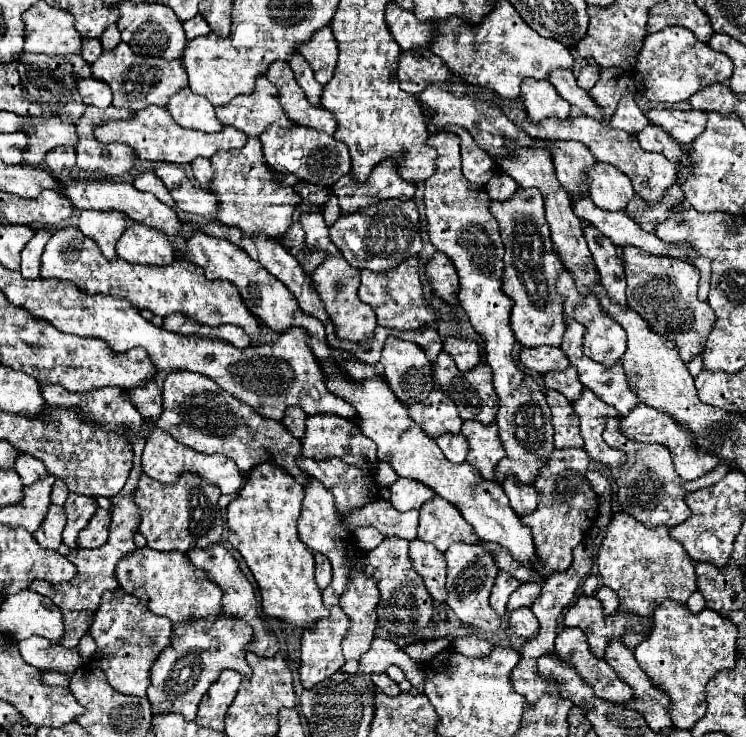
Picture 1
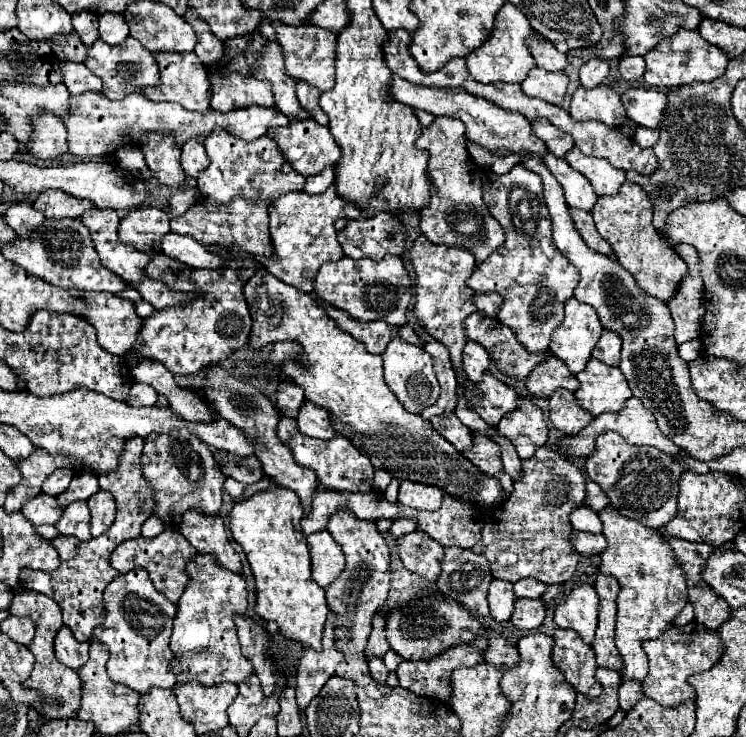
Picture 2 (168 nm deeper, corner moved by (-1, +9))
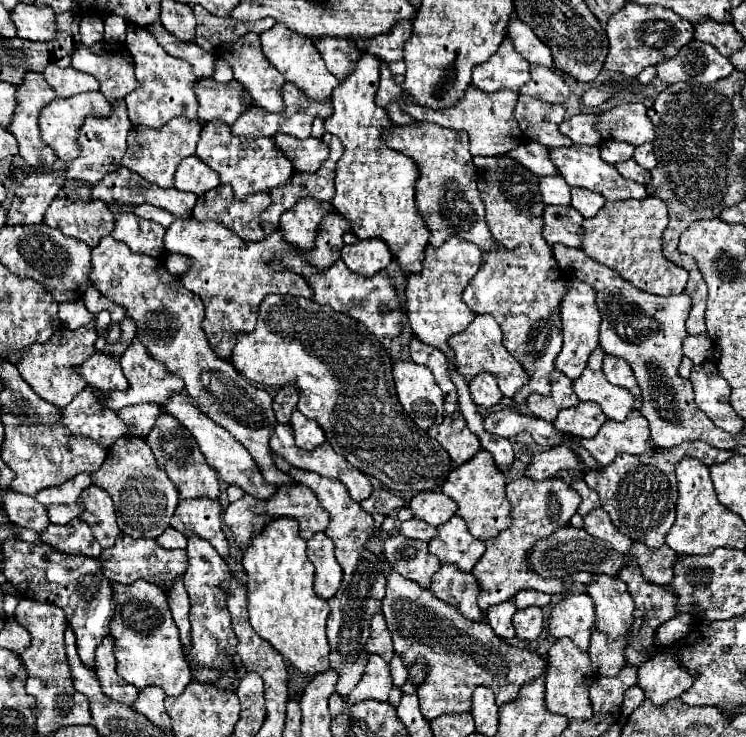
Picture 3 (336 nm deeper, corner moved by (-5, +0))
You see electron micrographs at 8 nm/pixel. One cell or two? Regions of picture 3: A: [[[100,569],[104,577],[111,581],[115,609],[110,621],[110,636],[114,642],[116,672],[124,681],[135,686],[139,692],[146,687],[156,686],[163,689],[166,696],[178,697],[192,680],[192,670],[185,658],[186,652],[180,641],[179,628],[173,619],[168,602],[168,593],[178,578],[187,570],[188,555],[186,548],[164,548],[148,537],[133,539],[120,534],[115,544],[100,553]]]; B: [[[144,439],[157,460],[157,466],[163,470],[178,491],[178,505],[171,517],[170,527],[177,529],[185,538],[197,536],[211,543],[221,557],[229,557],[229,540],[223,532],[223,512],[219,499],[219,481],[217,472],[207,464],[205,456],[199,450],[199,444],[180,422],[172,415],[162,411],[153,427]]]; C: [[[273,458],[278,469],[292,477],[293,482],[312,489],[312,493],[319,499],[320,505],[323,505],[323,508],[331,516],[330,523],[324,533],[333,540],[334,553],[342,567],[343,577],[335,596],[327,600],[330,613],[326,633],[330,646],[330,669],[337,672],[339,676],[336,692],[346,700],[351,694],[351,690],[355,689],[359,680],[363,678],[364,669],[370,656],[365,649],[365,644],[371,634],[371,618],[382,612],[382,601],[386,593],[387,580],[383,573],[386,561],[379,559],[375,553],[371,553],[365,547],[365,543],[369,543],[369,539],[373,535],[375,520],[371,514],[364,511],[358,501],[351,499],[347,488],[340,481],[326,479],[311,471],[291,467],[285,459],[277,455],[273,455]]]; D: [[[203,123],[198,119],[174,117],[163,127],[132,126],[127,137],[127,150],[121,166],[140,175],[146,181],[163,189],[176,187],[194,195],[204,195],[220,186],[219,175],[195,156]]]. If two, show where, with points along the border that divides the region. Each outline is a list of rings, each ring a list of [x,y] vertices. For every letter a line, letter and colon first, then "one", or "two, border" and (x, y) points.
A: two, border (112, 584), (128, 584), (138, 578), (142, 578), (145, 581), (153, 582), (167, 594)
B: two, border (216, 500), (206, 497), (194, 497), (178, 502)
C: one
D: two, border (194, 154), (186, 156), (178, 164), (173, 175), (174, 185)

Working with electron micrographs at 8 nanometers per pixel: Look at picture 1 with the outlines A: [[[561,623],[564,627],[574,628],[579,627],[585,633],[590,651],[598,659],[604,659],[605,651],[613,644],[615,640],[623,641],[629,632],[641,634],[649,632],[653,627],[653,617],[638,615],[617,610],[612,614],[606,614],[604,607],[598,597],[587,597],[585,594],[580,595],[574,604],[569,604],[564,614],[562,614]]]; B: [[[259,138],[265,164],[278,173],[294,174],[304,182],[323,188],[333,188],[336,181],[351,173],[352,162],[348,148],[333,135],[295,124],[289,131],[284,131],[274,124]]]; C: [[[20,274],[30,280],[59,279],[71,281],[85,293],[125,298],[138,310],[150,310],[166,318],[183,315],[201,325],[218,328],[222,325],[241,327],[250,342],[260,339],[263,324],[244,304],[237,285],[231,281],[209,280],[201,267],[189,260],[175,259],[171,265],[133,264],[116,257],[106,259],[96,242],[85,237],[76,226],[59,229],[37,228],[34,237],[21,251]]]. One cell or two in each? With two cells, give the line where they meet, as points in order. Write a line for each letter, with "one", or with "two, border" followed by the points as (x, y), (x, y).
A: one
B: one
C: two, border (53, 231), (44, 245), (40, 258), (40, 277)

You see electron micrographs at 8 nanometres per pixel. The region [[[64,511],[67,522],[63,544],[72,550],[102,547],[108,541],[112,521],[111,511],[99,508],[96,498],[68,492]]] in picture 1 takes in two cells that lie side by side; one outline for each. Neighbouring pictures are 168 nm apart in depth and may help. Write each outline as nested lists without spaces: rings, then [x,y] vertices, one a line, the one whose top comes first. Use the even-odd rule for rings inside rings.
[[[68,492],[64,511],[67,522],[62,535],[63,544],[68,545],[72,550],[77,549],[78,533],[88,524],[99,505],[96,498],[78,493]]]
[[[98,508],[84,529],[79,531],[77,548],[97,548],[106,544],[110,534],[111,521],[111,511]]]

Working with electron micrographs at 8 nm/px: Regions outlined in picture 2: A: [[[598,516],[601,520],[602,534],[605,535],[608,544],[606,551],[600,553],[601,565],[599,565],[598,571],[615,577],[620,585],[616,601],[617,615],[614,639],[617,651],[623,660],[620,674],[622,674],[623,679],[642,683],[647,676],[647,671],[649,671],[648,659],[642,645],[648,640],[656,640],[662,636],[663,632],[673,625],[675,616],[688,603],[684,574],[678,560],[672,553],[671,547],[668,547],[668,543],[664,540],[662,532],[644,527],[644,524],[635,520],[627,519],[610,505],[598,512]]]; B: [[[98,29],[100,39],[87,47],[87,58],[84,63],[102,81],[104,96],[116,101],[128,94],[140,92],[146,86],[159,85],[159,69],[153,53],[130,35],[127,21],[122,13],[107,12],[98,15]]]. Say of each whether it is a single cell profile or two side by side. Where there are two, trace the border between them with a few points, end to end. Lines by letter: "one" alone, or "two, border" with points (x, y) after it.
A: one
B: two, border (129, 34), (123, 41), (115, 44), (107, 43), (100, 39)

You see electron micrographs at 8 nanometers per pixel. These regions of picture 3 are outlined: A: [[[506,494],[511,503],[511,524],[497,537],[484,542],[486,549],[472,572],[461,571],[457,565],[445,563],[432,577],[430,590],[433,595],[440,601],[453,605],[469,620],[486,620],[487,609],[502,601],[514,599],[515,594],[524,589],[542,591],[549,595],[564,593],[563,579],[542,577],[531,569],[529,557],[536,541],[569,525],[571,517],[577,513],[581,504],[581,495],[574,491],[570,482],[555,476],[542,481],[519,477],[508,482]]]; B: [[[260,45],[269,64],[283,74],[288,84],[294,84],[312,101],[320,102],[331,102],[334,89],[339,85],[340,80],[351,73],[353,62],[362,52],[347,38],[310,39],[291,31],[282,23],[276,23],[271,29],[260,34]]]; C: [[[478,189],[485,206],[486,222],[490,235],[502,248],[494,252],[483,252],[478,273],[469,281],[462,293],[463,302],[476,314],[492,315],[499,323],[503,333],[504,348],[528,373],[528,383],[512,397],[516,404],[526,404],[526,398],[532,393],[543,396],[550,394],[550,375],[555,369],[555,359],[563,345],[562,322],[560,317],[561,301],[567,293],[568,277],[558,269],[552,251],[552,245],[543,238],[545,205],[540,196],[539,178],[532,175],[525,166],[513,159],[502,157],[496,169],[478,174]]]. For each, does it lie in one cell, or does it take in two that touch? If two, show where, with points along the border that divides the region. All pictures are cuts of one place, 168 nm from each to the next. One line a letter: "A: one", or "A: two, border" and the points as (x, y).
A: two, border (471, 572), (474, 574), (482, 590), (478, 595), (477, 604), (485, 612)
B: two, border (312, 39), (326, 67), (339, 80)
C: one

